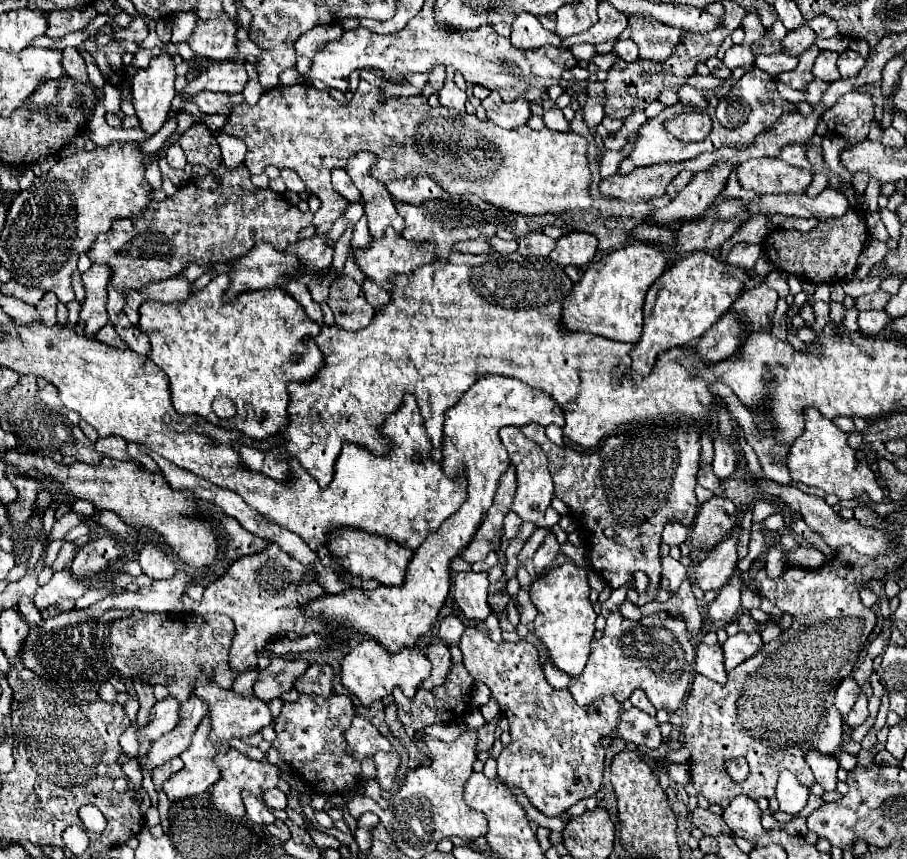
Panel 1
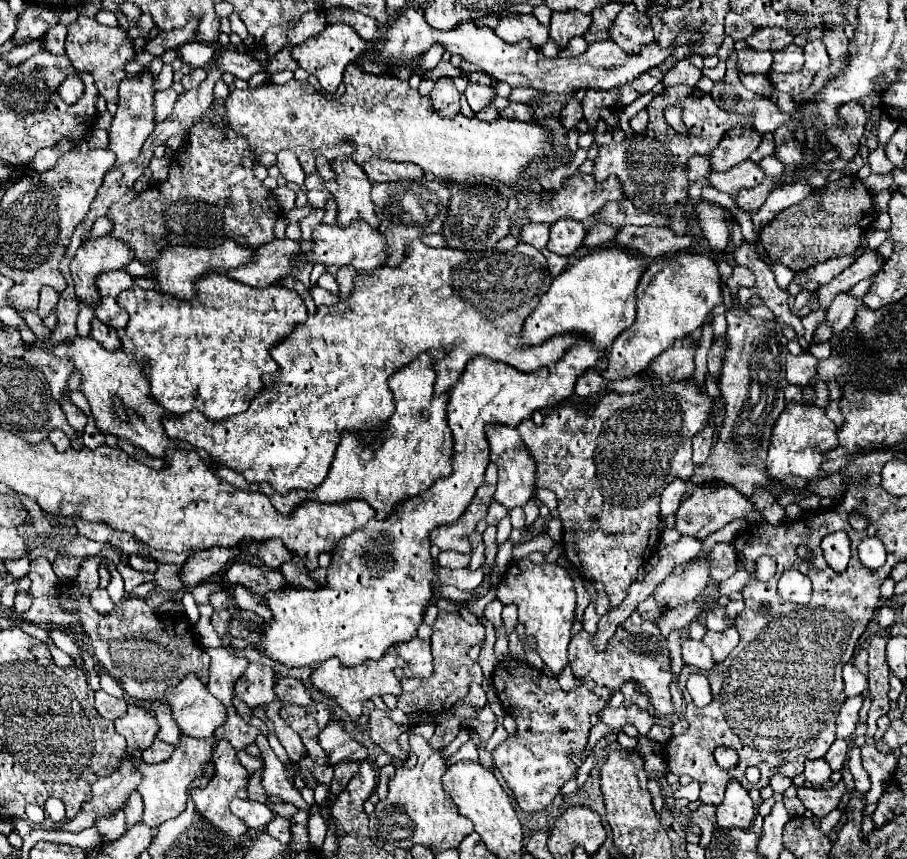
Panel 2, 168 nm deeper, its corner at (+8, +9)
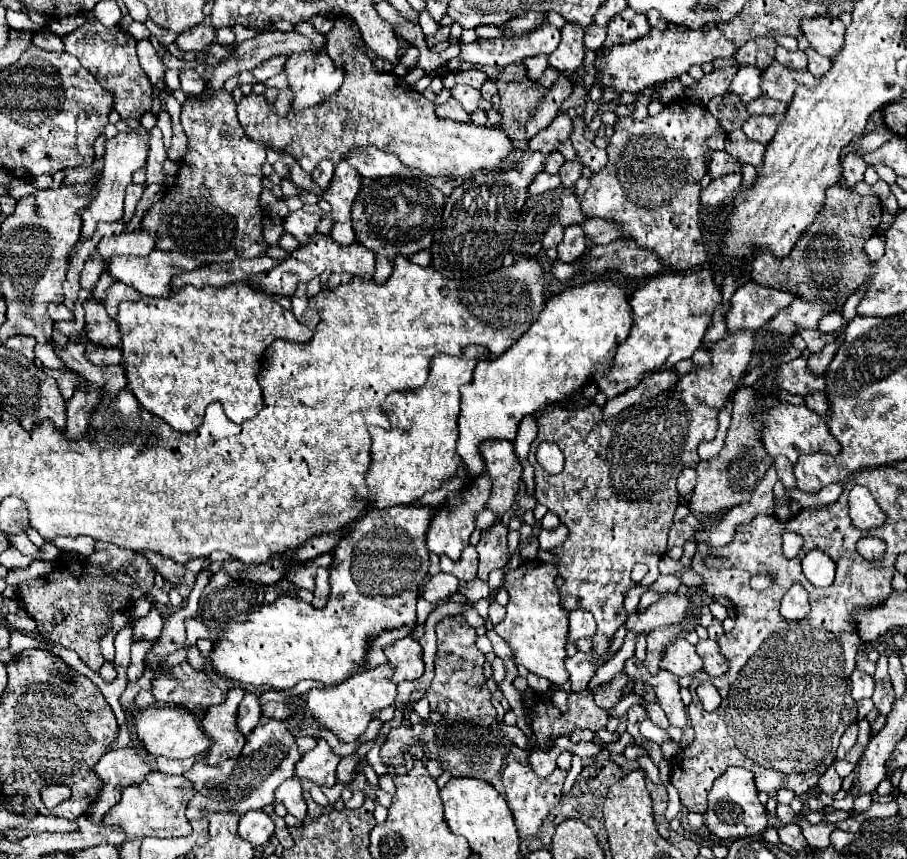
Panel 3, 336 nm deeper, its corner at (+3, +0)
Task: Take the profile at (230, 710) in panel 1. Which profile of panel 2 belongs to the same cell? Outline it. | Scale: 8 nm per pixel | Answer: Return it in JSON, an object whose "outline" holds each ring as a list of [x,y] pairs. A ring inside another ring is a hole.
{"outline":[[[188,673],[176,687],[168,689],[166,701],[184,735],[214,737],[214,731],[226,723],[226,707],[208,693],[194,673]]]}

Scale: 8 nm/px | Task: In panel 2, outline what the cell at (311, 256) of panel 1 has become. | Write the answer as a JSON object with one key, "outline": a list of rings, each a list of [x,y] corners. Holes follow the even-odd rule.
{"outline":[[[288,237],[274,239],[256,249],[256,261],[232,269],[228,277],[248,283],[252,287],[268,287],[286,277],[292,269],[292,259],[300,255],[300,243]]]}

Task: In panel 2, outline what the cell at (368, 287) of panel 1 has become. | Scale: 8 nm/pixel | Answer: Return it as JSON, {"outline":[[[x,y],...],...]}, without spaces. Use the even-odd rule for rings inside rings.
{"outline":[[[342,267],[338,273],[336,273],[336,279],[338,279],[338,285],[340,285],[340,291],[344,295],[352,295],[352,289],[354,289],[354,277],[358,275],[356,269],[350,269],[350,267]]]}

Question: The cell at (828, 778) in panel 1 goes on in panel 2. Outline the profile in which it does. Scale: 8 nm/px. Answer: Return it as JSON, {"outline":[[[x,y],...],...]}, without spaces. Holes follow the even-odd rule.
{"outline":[[[810,759],[806,761],[806,781],[810,781],[814,787],[822,787],[830,779],[830,765],[824,759]]]}

